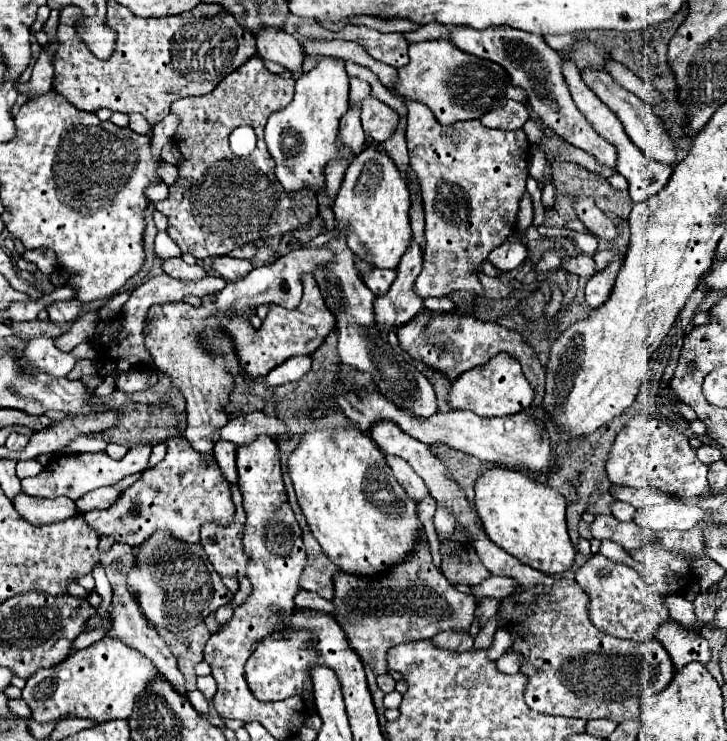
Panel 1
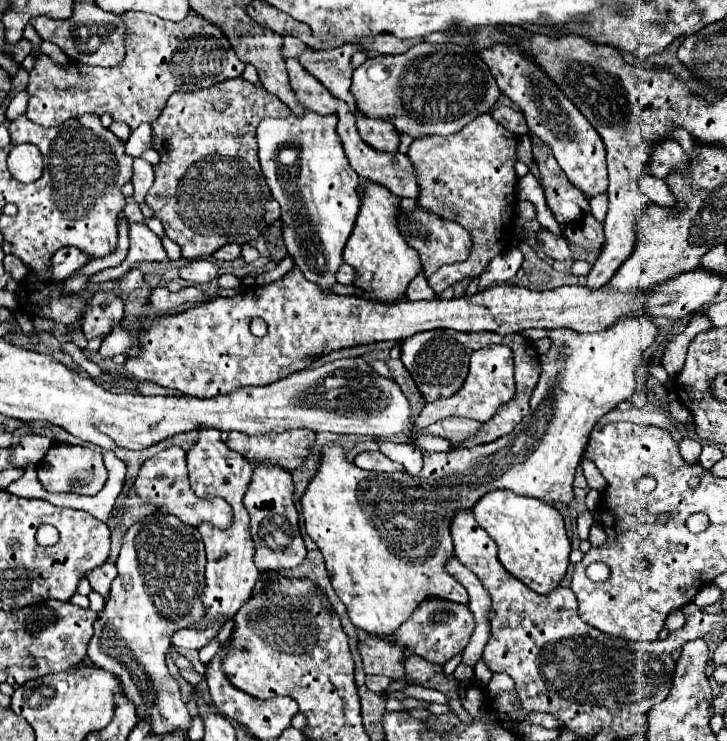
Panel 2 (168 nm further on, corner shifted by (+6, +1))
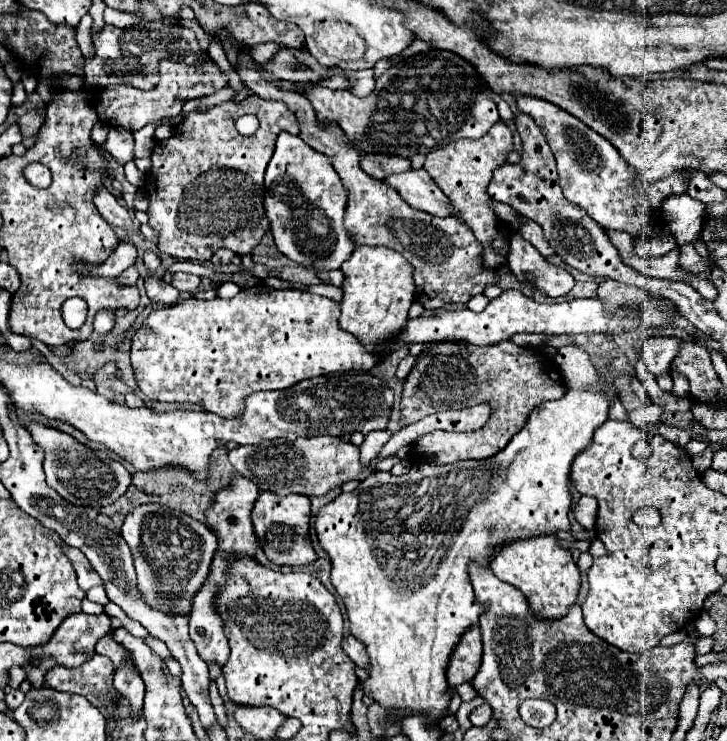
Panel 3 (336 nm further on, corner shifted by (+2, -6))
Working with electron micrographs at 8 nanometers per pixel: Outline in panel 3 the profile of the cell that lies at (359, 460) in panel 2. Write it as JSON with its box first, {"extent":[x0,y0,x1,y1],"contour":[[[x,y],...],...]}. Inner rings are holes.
{"extent":[229,435,375,495],"contour":[[[319,435],[319,437],[299,437],[295,441],[269,441],[259,445],[239,445],[229,451],[231,465],[257,483],[261,491],[273,491],[277,495],[325,495],[331,487],[341,485],[349,479],[367,479],[375,473],[373,465],[363,465],[359,459],[359,447],[343,441],[339,437]]]}

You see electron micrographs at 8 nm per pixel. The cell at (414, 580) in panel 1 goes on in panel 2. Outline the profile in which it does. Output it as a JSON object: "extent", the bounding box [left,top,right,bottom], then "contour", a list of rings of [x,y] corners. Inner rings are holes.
{"extent":[393,600,475,664],"contour":[[[425,600],[413,616],[399,628],[399,632],[393,636],[395,642],[405,644],[411,652],[425,658],[431,664],[445,664],[453,656],[461,654],[469,642],[469,636],[473,634],[475,620],[469,612],[469,606],[453,604],[447,600]]]}

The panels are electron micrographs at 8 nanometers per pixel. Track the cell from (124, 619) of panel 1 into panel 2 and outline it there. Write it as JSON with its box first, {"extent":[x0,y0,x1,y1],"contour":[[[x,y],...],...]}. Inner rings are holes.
{"extent":[85,562,117,598],"contour":[[[105,562],[99,568],[85,572],[85,578],[91,582],[91,588],[95,592],[99,592],[103,598],[109,598],[109,586],[115,576],[117,576],[117,568],[111,562]]]}

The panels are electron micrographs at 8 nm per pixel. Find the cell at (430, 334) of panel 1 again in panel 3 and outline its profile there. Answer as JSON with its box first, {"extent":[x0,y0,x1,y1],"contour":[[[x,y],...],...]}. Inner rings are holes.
{"extent":[401,341,565,463],"contour":[[[511,341],[497,343],[497,345],[487,345],[487,347],[477,347],[477,345],[461,345],[461,343],[431,343],[421,355],[417,355],[415,365],[411,373],[405,379],[405,389],[403,389],[403,399],[401,399],[401,411],[403,411],[403,425],[415,423],[427,415],[433,415],[437,411],[445,409],[463,409],[469,405],[477,405],[483,401],[491,403],[491,419],[489,423],[479,429],[477,433],[447,433],[447,431],[433,431],[425,437],[421,437],[417,445],[417,459],[427,459],[431,463],[453,463],[457,459],[487,459],[495,453],[499,453],[515,433],[523,429],[527,423],[529,413],[541,405],[543,401],[549,399],[559,399],[565,393],[565,383],[563,375],[557,369],[557,375],[547,373],[547,365],[541,359],[537,351],[529,351],[527,347],[519,347]]]}

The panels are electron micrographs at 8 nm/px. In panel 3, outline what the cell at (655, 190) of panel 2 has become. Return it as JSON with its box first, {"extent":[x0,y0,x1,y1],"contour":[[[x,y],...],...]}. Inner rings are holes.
{"extent":[661,193,705,245],"contour":[[[687,193],[671,195],[669,199],[665,199],[665,203],[661,203],[661,219],[679,245],[691,243],[701,237],[705,203],[691,199]]]}

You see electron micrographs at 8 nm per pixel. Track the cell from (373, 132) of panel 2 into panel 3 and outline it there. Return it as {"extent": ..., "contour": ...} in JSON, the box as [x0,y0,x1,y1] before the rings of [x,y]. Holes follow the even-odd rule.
{"extent":[361,153,411,179],"contour":[[[365,153],[361,155],[361,169],[371,175],[373,179],[383,179],[393,173],[401,173],[411,169],[411,161],[397,155],[379,155],[379,153]]]}

